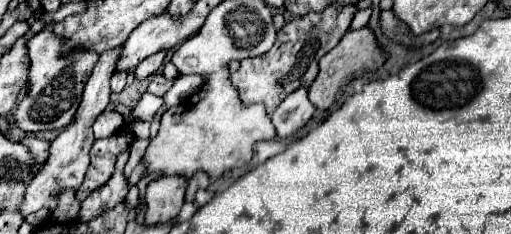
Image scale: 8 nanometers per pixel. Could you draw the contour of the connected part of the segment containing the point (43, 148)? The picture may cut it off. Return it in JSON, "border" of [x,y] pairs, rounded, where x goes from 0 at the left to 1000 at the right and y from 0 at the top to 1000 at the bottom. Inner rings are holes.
{"border":[[[49,590],[45,615],[57,615],[57,632],[65,632],[65,667],[68,692],[80,709],[96,658],[96,607],[92,598],[72,598],[72,590]]]}

